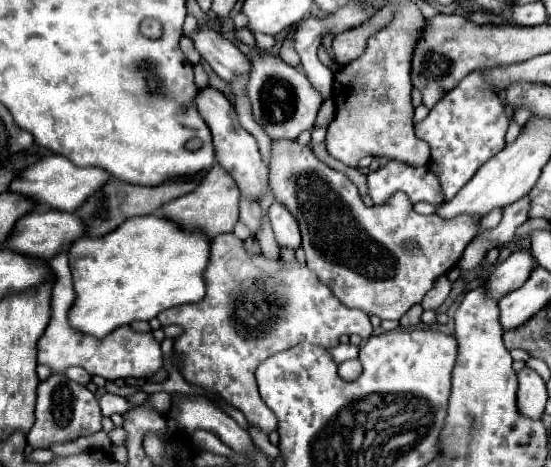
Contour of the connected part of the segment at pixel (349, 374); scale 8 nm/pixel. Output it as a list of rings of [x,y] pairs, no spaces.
[[[359,359],[345,361],[338,365],[338,374],[343,380],[355,380],[361,374],[363,368]]]

